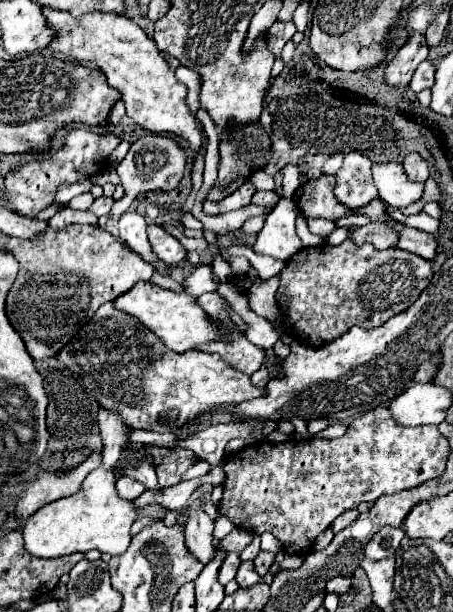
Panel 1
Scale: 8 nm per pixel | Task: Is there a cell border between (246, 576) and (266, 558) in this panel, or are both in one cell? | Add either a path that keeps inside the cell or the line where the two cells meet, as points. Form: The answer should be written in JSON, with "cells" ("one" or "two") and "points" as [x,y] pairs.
{"cells":"two","points":[[253,561],[255,570],[259,573],[259,576],[261,576],[261,578],[266,578],[267,574],[269,573]]}

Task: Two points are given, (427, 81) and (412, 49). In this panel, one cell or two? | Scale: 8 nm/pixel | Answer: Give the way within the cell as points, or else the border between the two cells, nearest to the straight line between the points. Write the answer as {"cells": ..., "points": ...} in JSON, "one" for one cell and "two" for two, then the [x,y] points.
{"cells":"two","points":[[408,88],[409,84],[411,83],[411,79],[415,73],[415,70],[417,69],[419,64],[430,58]]}

